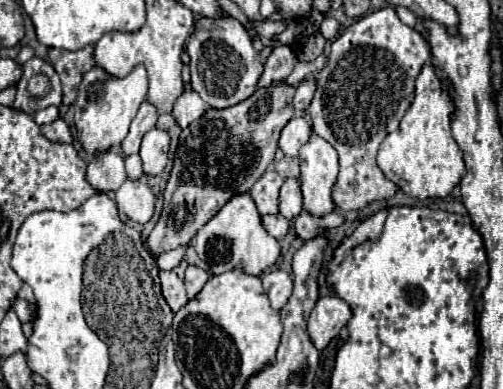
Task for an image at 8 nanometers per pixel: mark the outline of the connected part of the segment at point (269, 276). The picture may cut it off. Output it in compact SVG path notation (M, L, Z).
M278 269L278 271L270 271L270 273L262 273L262 283L270 297L272 307L276 311L280 311L292 295L292 277L286 271Z

